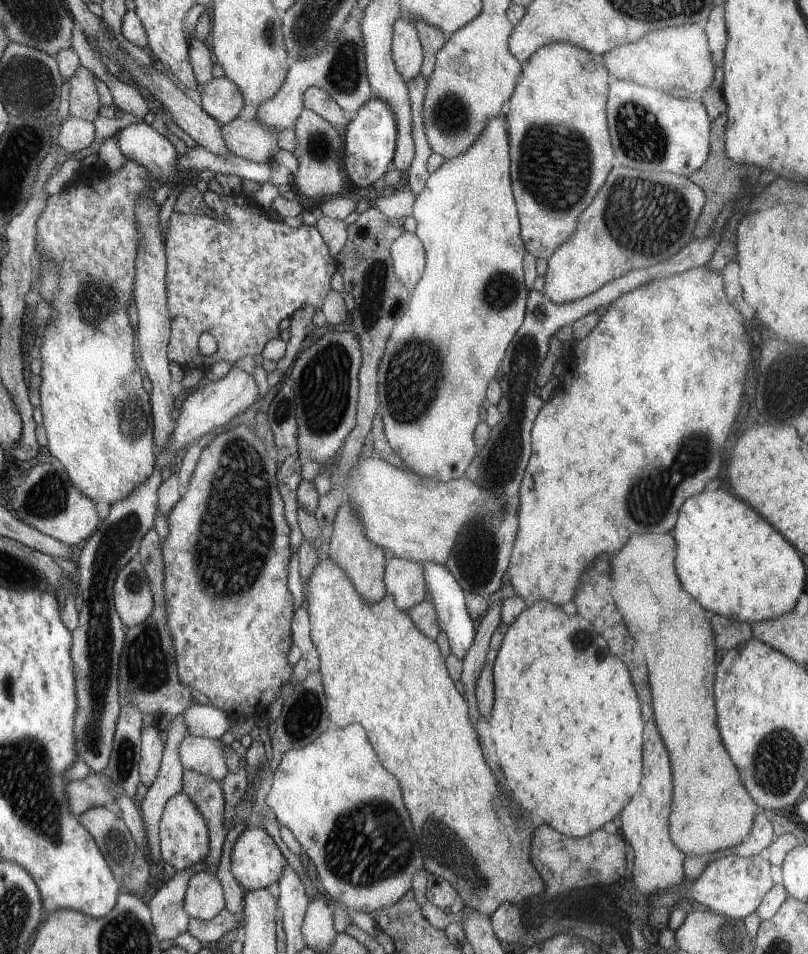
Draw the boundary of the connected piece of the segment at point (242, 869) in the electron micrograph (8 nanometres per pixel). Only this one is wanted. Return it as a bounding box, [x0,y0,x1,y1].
[229,822,287,891]

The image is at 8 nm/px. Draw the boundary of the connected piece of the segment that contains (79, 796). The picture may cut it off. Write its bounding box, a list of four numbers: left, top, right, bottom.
[65,771,118,817]

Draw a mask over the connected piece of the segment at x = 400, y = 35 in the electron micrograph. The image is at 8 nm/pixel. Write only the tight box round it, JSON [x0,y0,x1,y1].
[390,18,422,83]

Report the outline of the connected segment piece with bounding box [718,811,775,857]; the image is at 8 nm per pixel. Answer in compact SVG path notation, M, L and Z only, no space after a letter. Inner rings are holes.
M757 811L745 840L739 842L737 846L729 848L726 852L718 853L718 855L731 854L738 857L748 857L763 854L763 850L774 838L769 820L763 815L763 812Z

